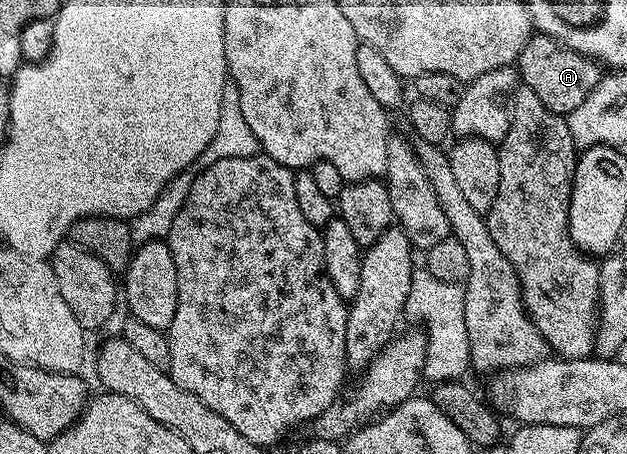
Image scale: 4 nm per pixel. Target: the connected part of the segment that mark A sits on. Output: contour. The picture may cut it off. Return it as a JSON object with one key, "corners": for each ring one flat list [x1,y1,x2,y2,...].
{"corners":[[534,34,529,39,527,46,519,54,515,67,524,87,538,92,543,98,543,106,562,114,575,110,575,106,579,106,583,98,587,98,591,90,595,90,603,75,602,65,596,60,571,50,555,38,540,34]]}

